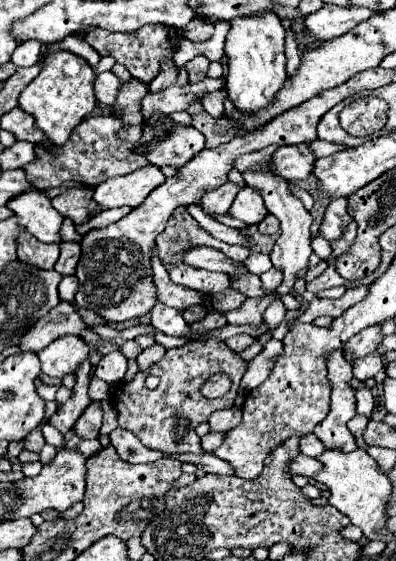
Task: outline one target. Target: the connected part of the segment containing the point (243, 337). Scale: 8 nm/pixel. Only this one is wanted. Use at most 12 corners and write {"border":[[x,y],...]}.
{"border":[[238,334],[228,338],[234,352],[248,348],[254,338],[250,334]]}

